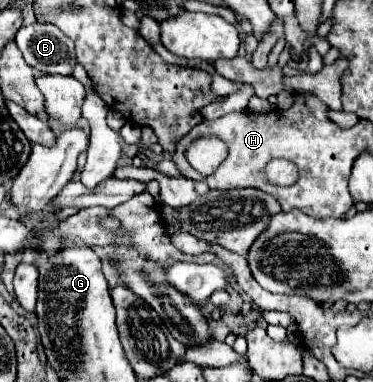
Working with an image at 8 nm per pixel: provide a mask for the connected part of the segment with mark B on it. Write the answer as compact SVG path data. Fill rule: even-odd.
M24 25L16 35L26 63L44 75L72 75L76 65L74 43L54 25Z

